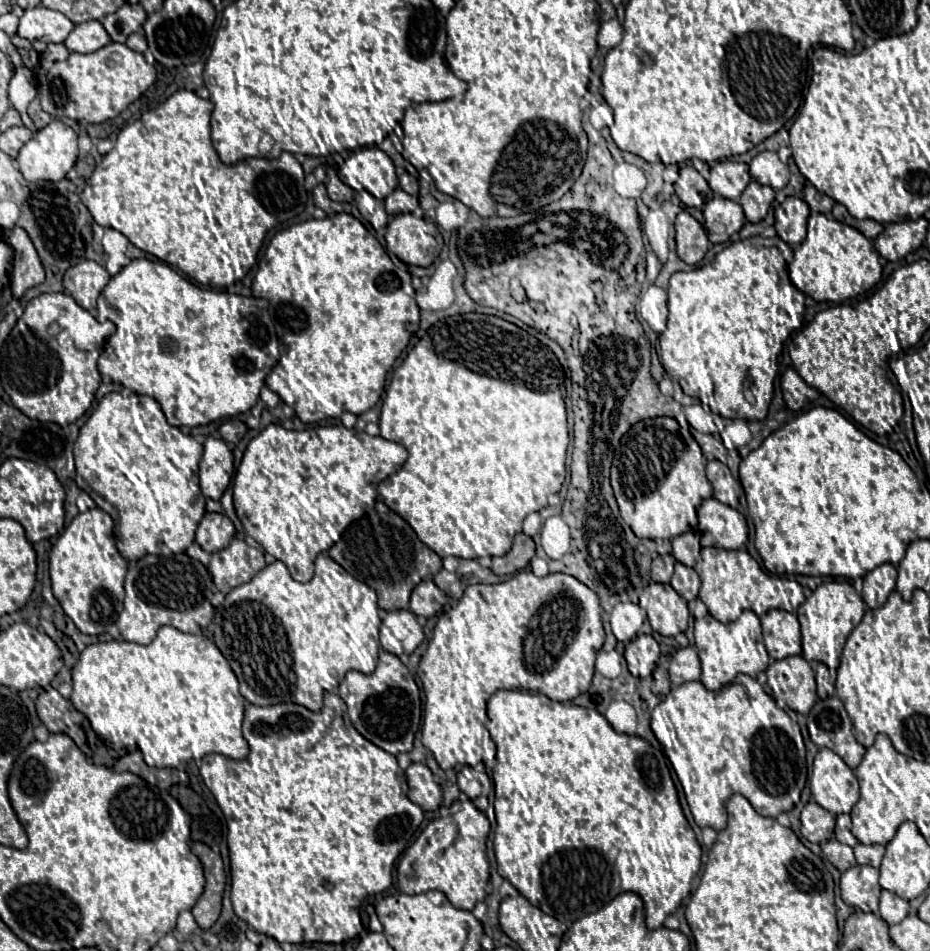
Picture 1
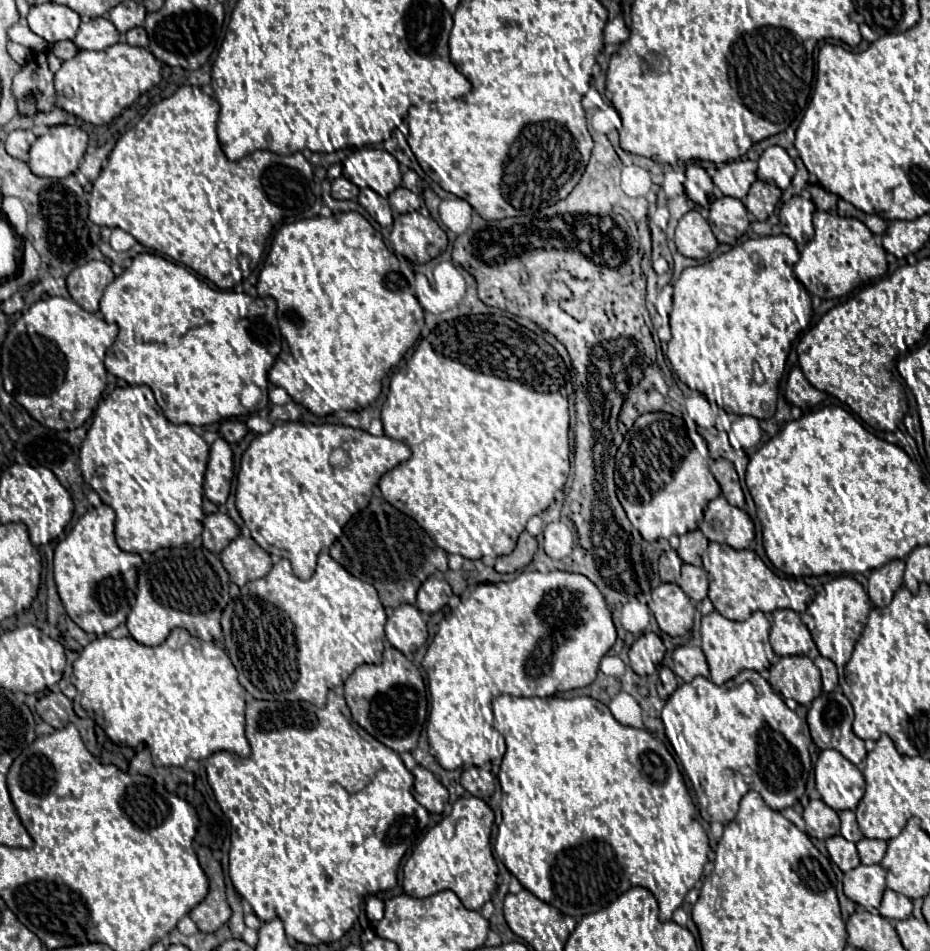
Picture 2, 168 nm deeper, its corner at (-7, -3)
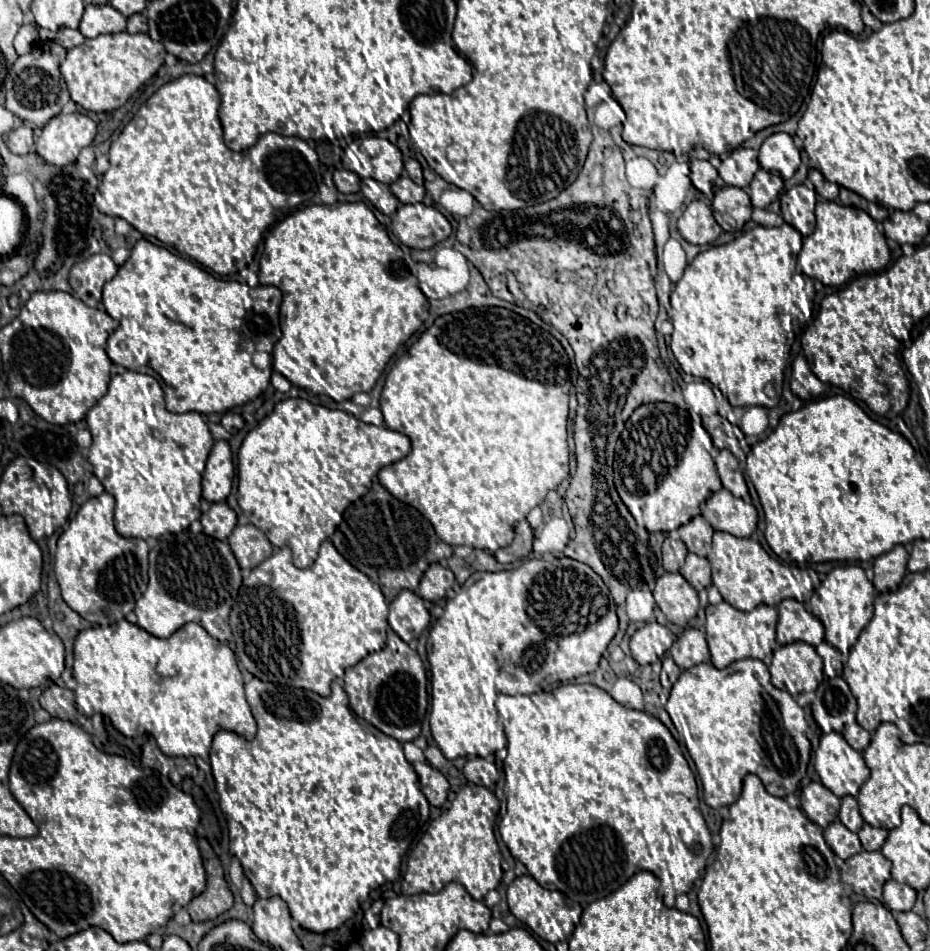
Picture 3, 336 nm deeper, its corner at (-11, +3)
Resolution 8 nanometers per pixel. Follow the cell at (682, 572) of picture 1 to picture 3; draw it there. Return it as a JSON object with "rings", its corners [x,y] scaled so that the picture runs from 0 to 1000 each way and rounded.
{"rings":[[[740,583],[738,585],[738,593],[731,597],[731,604],[751,623],[757,620],[757,618],[761,618],[766,614],[766,610],[763,610],[763,591],[757,585]]]}

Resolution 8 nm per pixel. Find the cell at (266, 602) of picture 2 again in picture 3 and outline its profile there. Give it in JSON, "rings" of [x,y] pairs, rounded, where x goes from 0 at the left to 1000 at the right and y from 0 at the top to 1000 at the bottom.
{"rings":[[[348,568],[340,591],[329,599],[314,593],[312,576],[301,576],[273,597],[258,616],[254,635],[247,644],[247,660],[254,675],[256,696],[271,711],[282,717],[295,719],[297,715],[297,719],[303,721],[318,721],[344,732],[355,732],[355,719],[360,713],[368,713],[373,702],[387,696],[398,686],[413,681],[417,646],[418,636],[409,616],[370,589],[355,568]]]}

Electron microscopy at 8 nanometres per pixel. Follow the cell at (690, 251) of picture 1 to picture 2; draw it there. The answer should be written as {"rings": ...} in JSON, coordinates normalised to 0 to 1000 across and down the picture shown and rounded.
{"rings":[[[742,221],[731,229],[727,238],[725,254],[731,267],[748,273],[757,273],[772,259],[772,252],[763,236],[748,221]]]}

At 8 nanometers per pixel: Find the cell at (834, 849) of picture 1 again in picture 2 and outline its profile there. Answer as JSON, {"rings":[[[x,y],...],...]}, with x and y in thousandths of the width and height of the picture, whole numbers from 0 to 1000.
{"rings":[[[895,879],[888,883],[888,892],[892,896],[892,902],[895,906],[905,915],[905,917],[912,917],[916,913],[920,913],[925,909],[925,902],[923,902],[923,894],[916,885],[912,885],[910,881],[905,879]]]}

